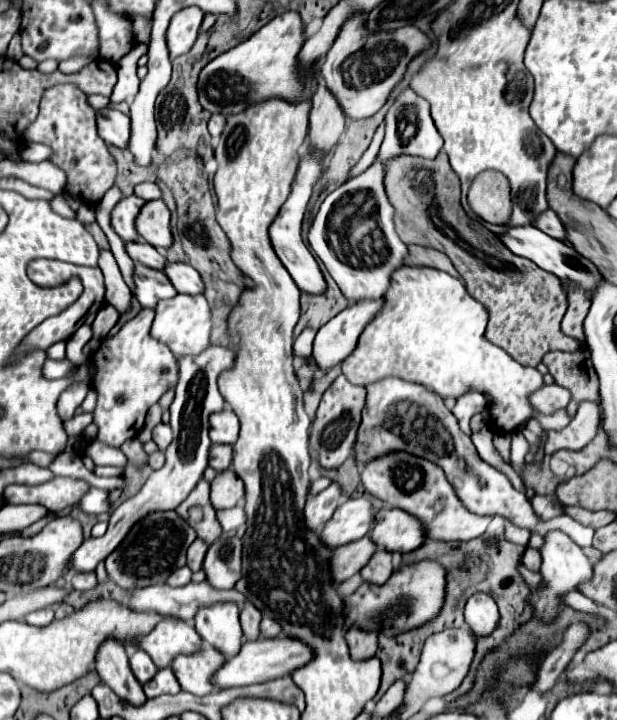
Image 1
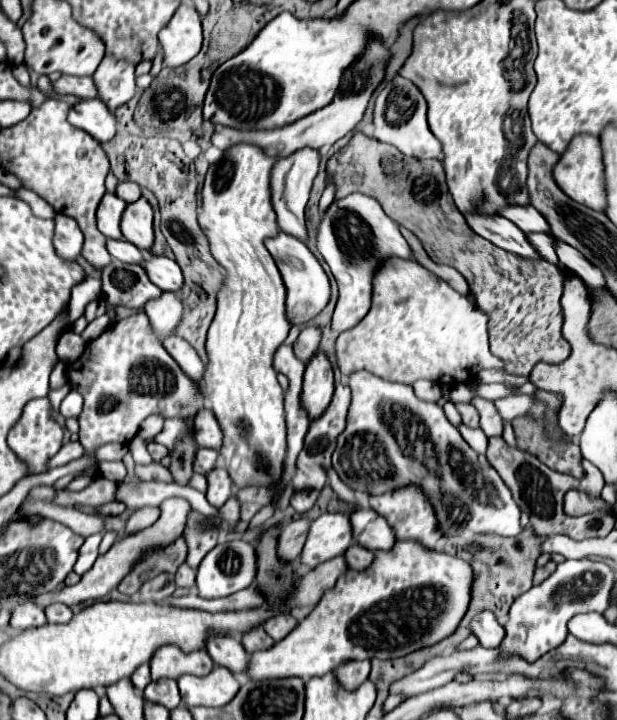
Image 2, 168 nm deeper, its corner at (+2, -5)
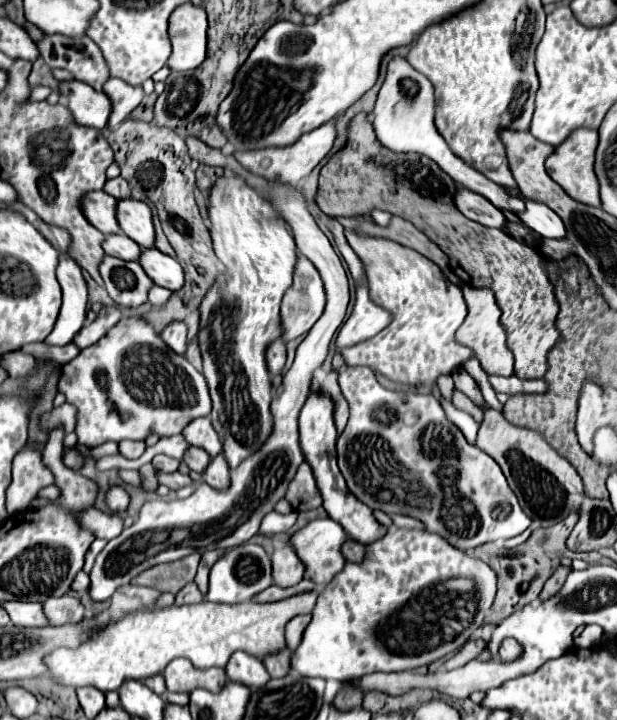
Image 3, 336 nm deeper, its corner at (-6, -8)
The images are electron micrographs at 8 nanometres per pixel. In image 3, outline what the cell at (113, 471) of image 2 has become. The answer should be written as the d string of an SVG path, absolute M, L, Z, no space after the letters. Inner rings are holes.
M113 486L109 492L107 492L107 506L113 510L113 512L119 512L119 510L125 510L129 504L129 496L123 488L119 486Z

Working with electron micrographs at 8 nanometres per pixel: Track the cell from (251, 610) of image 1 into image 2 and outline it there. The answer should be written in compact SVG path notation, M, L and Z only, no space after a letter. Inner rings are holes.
M257 625L257 627L249 629L249 631L241 637L241 643L243 643L243 647L245 647L247 653L253 653L253 651L257 651L257 649L267 649L267 647L271 647L275 641L263 631L261 625Z

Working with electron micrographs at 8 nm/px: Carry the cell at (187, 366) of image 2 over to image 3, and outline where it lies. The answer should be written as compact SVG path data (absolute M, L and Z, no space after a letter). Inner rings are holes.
M179 320L169 322L169 324L163 328L163 332L161 332L163 342L165 342L171 350L175 350L177 354L185 354L185 348L187 348L185 336L187 336L187 328L185 328L185 324L179 322Z

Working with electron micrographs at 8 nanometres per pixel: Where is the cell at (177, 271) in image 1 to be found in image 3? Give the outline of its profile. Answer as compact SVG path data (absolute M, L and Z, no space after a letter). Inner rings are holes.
M145 248L137 260L141 264L141 268L145 268L147 276L157 284L157 286L163 286L167 290L179 290L181 284L183 284L183 268L181 264L159 252L157 248Z

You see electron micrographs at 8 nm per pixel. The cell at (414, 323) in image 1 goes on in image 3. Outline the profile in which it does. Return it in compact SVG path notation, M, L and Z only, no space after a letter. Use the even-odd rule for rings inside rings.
M345 230L345 236L363 262L369 298L393 314L393 322L377 336L339 352L347 366L369 366L395 382L417 386L433 384L441 374L451 374L455 366L473 356L469 348L455 340L455 332L467 316L461 288L451 284L437 264L387 238L363 236L351 230Z

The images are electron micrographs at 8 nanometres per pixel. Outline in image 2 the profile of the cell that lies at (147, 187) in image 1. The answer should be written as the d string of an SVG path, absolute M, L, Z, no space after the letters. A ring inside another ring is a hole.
M129 181L119 183L117 197L125 199L127 203L133 203L133 201L137 201L137 197L141 197L141 187L137 183L129 183Z

